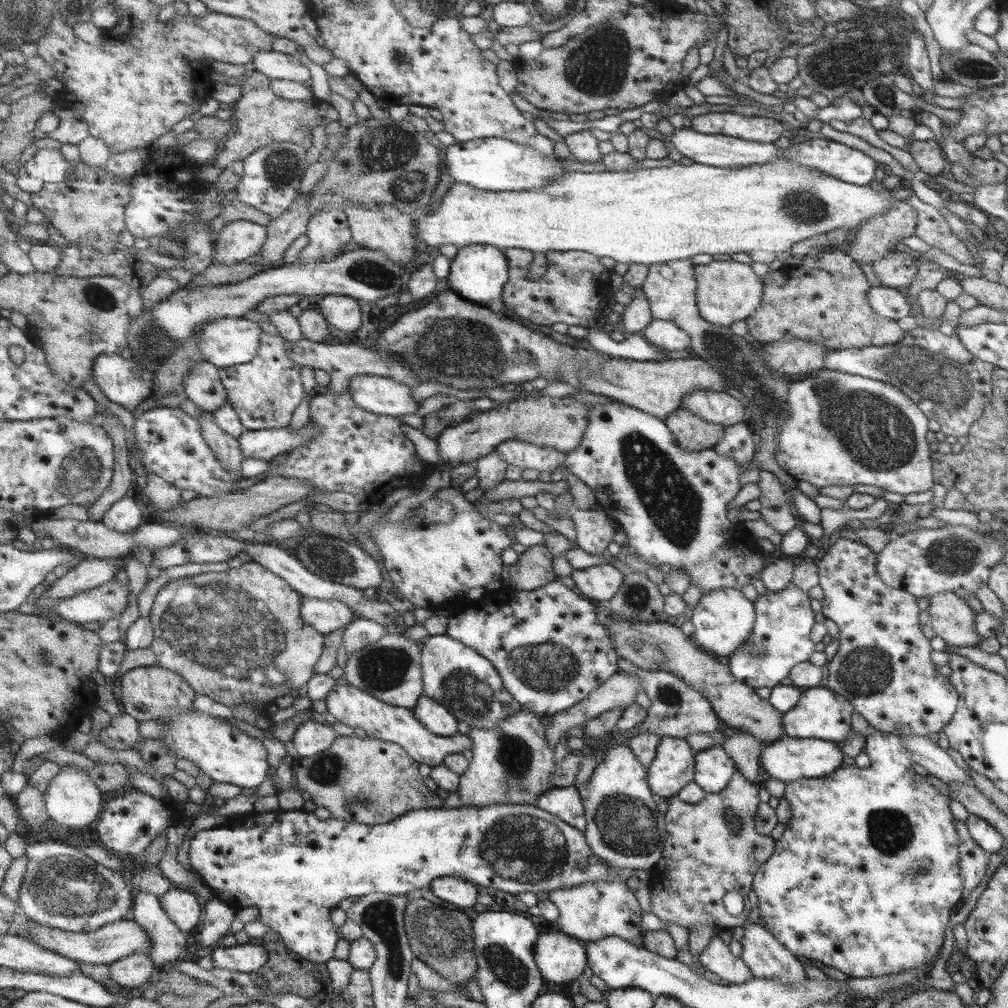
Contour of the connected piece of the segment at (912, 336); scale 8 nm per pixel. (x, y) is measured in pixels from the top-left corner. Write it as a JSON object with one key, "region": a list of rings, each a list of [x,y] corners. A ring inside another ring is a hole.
{"region":[[[918,326],[906,331],[901,341],[888,346],[830,349],[826,352],[824,369],[870,378],[898,388],[939,423],[946,437],[958,439],[968,436],[974,422],[982,418],[986,406],[993,401],[994,370],[998,370],[998,366],[976,358],[955,334],[949,337],[938,329]]]}

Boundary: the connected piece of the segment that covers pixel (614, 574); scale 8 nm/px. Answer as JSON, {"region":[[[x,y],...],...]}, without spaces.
{"region":[[[605,563],[586,569],[574,569],[572,577],[578,592],[596,602],[610,600],[624,582],[624,575],[612,564]]]}

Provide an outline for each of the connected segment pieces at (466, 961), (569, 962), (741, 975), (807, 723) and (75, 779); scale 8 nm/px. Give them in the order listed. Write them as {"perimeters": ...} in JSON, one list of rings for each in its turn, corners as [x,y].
{"perimeters":[[[[413,895],[406,910],[406,922],[411,945],[417,958],[427,962],[433,970],[442,974],[444,978],[452,980],[454,984],[464,986],[468,981],[476,979],[480,965],[477,965],[476,933],[472,918],[468,918],[460,910],[450,910],[419,895]]],[[[556,928],[541,935],[537,946],[537,961],[548,983],[566,986],[589,966],[585,946],[572,935]]],[[[716,934],[706,944],[699,955],[702,967],[716,974],[720,980],[727,985],[746,984],[753,979],[752,972],[739,957],[732,955],[728,944]]],[[[814,687],[802,691],[797,703],[783,713],[781,723],[784,726],[784,734],[790,738],[819,738],[840,743],[852,730],[850,717],[853,712],[854,705],[849,699],[827,687]]],[[[67,765],[61,768],[61,773],[51,780],[51,785],[44,794],[47,807],[53,820],[60,823],[64,829],[72,832],[87,832],[92,822],[99,822],[102,811],[106,808],[106,796],[101,786],[96,784],[93,776],[77,765]]]]}

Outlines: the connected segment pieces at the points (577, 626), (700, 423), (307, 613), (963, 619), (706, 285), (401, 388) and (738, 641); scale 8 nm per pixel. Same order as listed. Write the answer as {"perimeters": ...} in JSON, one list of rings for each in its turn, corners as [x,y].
{"perimeters":[[[[560,581],[531,591],[517,592],[509,587],[495,593],[488,591],[480,600],[453,610],[448,624],[448,635],[489,658],[501,671],[505,685],[518,702],[541,716],[554,716],[572,709],[618,670],[616,662],[619,656],[613,649],[612,639],[604,630],[604,625],[598,624],[594,604],[574,594],[574,590]]],[[[678,407],[677,410],[665,419],[682,449],[691,452],[700,452],[718,445],[725,437],[725,428],[721,425],[705,422],[704,419]]],[[[303,597],[303,616],[313,628],[324,635],[346,629],[355,620],[353,608],[338,599],[324,599]]],[[[950,591],[937,592],[928,598],[928,624],[936,637],[952,647],[978,647],[982,639],[974,626],[975,612],[965,599]]],[[[734,260],[712,261],[709,264],[696,265],[697,309],[701,317],[715,325],[729,327],[739,320],[753,316],[754,310],[762,300],[762,281],[753,267]]],[[[370,374],[356,376],[350,386],[358,406],[370,413],[396,418],[420,412],[422,402],[414,400],[413,389],[392,378]]],[[[723,588],[704,593],[692,610],[690,621],[694,626],[697,646],[712,655],[729,657],[734,651],[746,647],[756,624],[756,606],[740,589]]]]}

